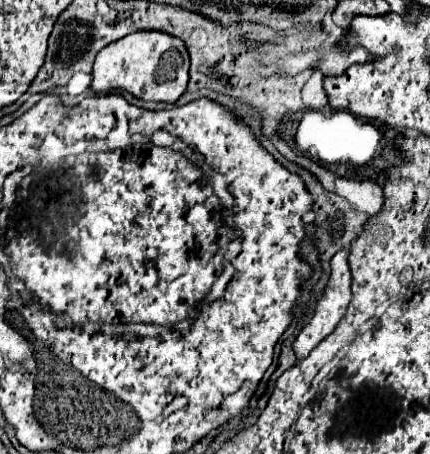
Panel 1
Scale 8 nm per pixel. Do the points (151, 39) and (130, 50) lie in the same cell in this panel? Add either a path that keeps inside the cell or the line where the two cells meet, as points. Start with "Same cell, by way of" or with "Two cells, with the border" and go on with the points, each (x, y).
Same cell, by way of (141, 45)

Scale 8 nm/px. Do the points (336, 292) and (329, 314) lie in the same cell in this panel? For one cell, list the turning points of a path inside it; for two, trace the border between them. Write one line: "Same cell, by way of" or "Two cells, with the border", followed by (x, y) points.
Same cell, by way of (335, 303)

